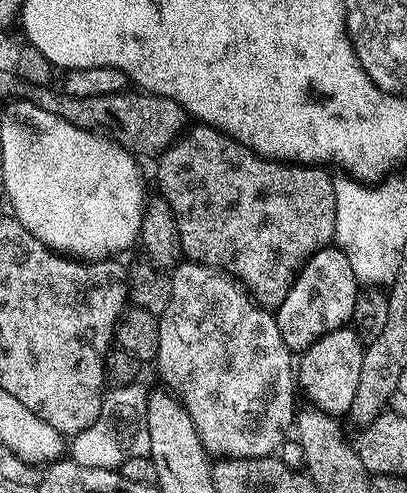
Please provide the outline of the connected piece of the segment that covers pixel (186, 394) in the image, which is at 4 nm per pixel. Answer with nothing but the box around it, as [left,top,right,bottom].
[156,261,296,458]

